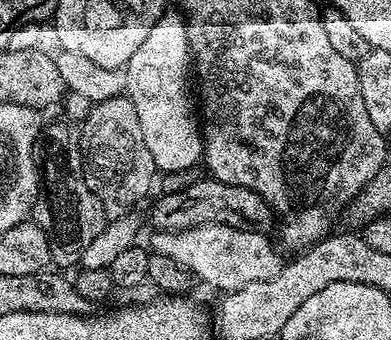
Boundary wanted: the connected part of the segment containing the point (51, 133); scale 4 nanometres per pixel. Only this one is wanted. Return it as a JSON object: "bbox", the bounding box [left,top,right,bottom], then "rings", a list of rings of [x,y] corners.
{"bbox":[30,122,105,269],"rings":[[[66,122],[51,123],[42,128],[35,143],[37,166],[41,186],[30,218],[49,237],[49,253],[52,264],[59,269],[80,262],[85,245],[101,233],[105,224],[101,201],[85,185],[83,176],[83,154],[79,148],[79,131]]]}

